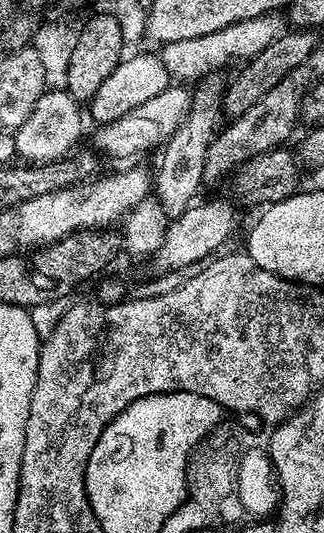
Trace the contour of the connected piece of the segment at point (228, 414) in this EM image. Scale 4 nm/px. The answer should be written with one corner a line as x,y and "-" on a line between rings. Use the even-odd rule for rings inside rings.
222,400
216,401
216,408
219,413
215,423
199,440
189,445
188,452
184,455
184,488
180,489
182,504
187,503
192,495
200,496
210,510
219,508
220,500
226,492
233,503
240,505
240,478
246,460
242,450
251,448
253,452
260,452
262,456
269,455
270,438
275,428
282,424
279,420
268,420
267,417
261,416
256,409
233,408
230,404
224,404
-
246,426
250,426
251,430
244,428

